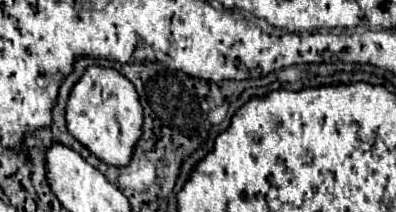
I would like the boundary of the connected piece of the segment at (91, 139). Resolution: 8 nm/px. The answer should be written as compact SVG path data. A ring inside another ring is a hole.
M89 67L85 71L71 91L65 117L69 133L87 147L91 155L113 167L125 167L131 161L135 143L143 135L141 127L145 115L133 83L117 71L105 67Z

